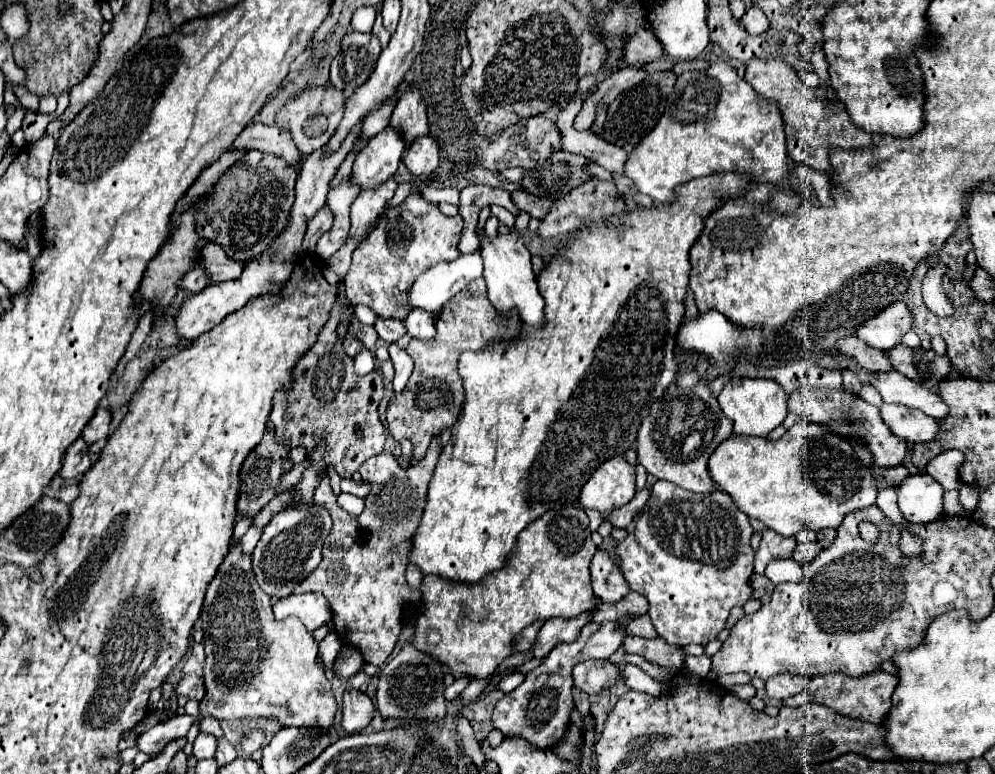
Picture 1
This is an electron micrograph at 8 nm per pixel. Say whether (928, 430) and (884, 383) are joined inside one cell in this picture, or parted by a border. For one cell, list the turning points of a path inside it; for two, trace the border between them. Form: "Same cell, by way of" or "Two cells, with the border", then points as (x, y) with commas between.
Two cells, with the border (883, 403), (901, 404), (908, 408), (922, 411), (924, 414), (939, 421)

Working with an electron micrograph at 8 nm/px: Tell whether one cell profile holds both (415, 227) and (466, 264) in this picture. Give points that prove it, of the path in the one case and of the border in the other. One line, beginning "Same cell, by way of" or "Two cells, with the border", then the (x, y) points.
Two cells, with the border (410, 310), (404, 304), (404, 299), (411, 285), (436, 264), (454, 261), (461, 255)

